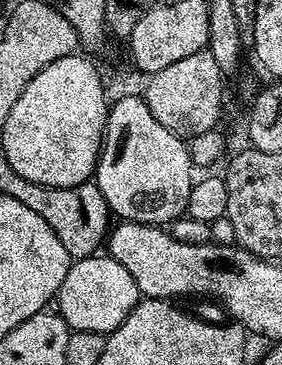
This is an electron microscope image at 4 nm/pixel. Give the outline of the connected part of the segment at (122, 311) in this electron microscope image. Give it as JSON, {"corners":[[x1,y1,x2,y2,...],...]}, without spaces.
{"corners":[[96,253,87,259,72,262,69,273,65,273,65,281,61,281,57,311,72,331,92,331,107,335,116,331,121,321,129,317,140,298,137,281,133,281,133,276,125,270,125,265,117,265,117,261,113,261,106,253]]}

